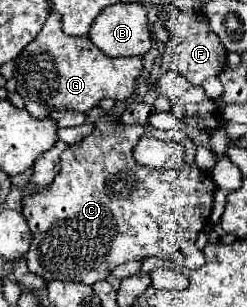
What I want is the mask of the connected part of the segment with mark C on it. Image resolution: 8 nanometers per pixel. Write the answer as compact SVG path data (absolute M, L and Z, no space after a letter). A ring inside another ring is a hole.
M103 115L95 121L91 135L63 151L61 171L55 175L53 183L33 195L23 197L23 217L33 235L27 251L27 265L45 281L59 279L85 285L107 279L117 265L131 259L141 261L145 257L161 257L179 267L197 269L205 263L205 259L203 251L195 247L195 239L209 221L215 189L217 185L211 175L201 171L195 163L195 143L187 137L181 139L181 131L161 131L151 125L125 125L113 115ZM145 135L181 143L187 153L185 167L179 171L157 171L137 163L133 157L133 147Z

